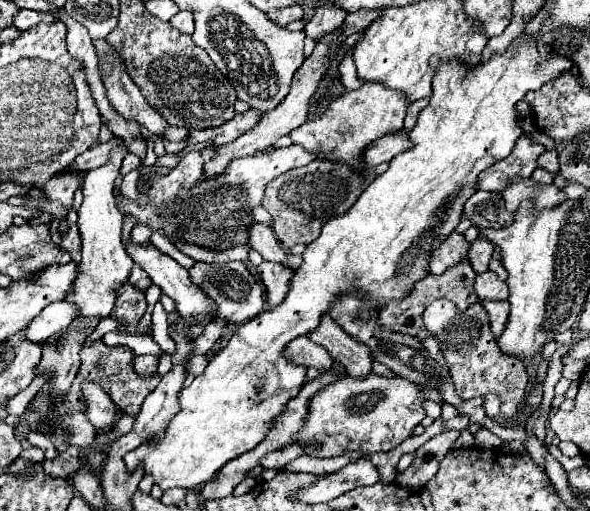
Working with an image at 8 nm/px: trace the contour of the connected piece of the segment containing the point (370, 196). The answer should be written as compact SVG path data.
M519 34L501 56L493 56L487 64L475 66L471 72L465 72L463 64L459 62L447 62L439 66L433 78L433 94L429 98L429 104L421 110L415 128L409 132L413 148L395 156L389 162L387 172L379 174L363 190L363 194L347 214L343 214L341 218L333 218L331 222L327 222L327 226L323 226L321 236L315 242L311 242L303 252L303 264L295 270L287 298L279 306L269 308L257 314L253 320L241 324L229 338L227 346L219 350L213 358L209 358L209 364L203 370L203 374L199 374L191 386L185 386L181 390L181 410L171 418L169 426L165 428L165 436L153 438L123 456L123 462L129 472L143 468L143 472L153 476L155 484L163 490L191 490L207 484L229 460L253 450L265 438L269 422L275 416L279 416L287 400L299 392L299 388L305 382L307 368L287 362L283 358L283 350L293 338L309 334L313 328L317 328L319 318L329 312L331 302L339 294L351 294L353 288L363 288L373 298L377 298L379 304L363 300L361 316L367 318L371 310L379 310L393 298L403 298L407 290L411 290L411 286L429 272L429 254L427 250L423 250L423 254L415 260L411 268L407 268L407 272L395 276L395 270L399 268L399 258L413 242L421 240L423 236L429 236L427 232L431 224L437 220L435 212L451 200L451 194L455 194L463 184L477 186L477 176L481 170L511 154L517 138L523 134L519 128L515 104L525 96L525 92L539 90L545 82L557 78L561 72L573 66L571 60L557 54L541 56L535 46L537 40L523 44L521 36L523 34Z

